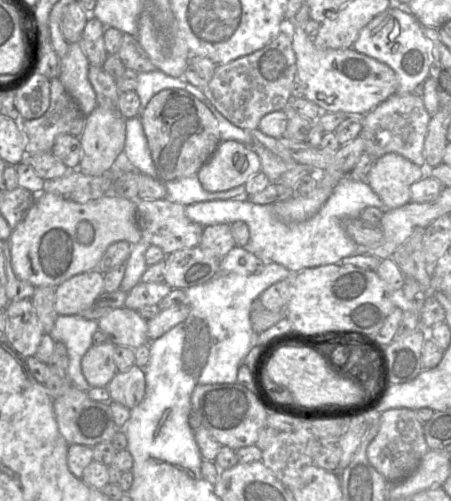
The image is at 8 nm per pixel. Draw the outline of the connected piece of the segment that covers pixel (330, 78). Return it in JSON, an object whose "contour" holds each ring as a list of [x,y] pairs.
{"contour":[[[284,17],[283,30],[291,36],[296,55],[297,79],[301,81],[303,95],[324,112],[346,112],[350,116],[364,116],[396,93],[398,77],[387,64],[359,53],[354,48],[317,48],[313,38],[304,31],[295,17],[287,20]]]}

